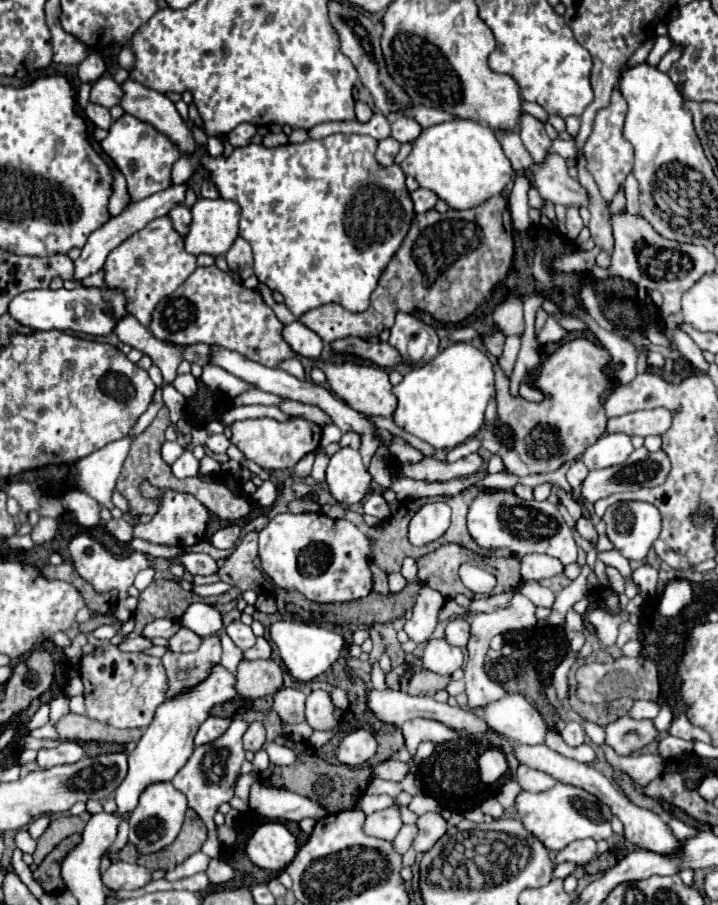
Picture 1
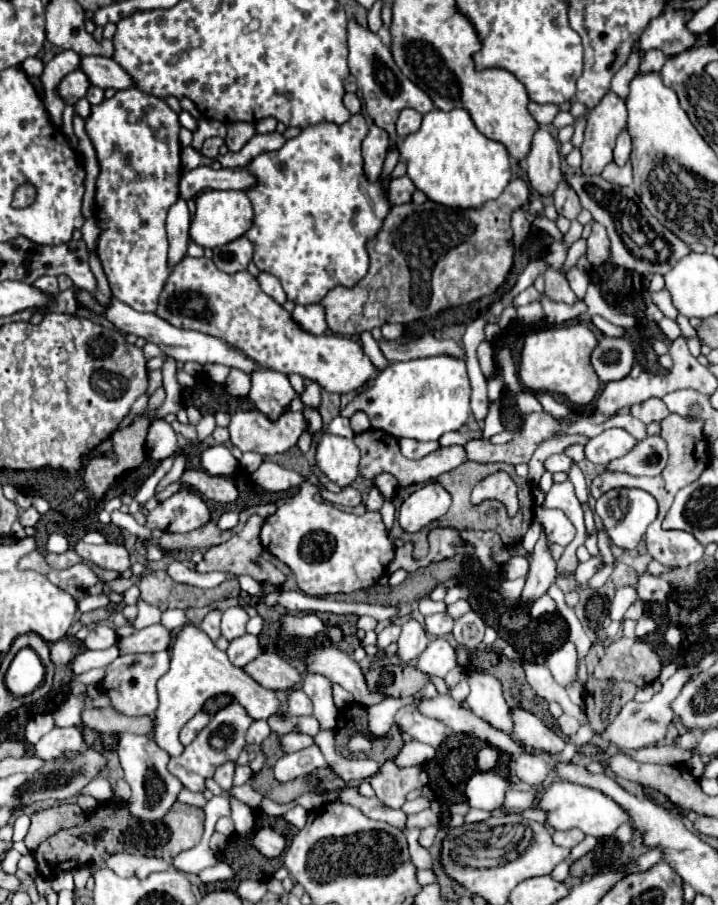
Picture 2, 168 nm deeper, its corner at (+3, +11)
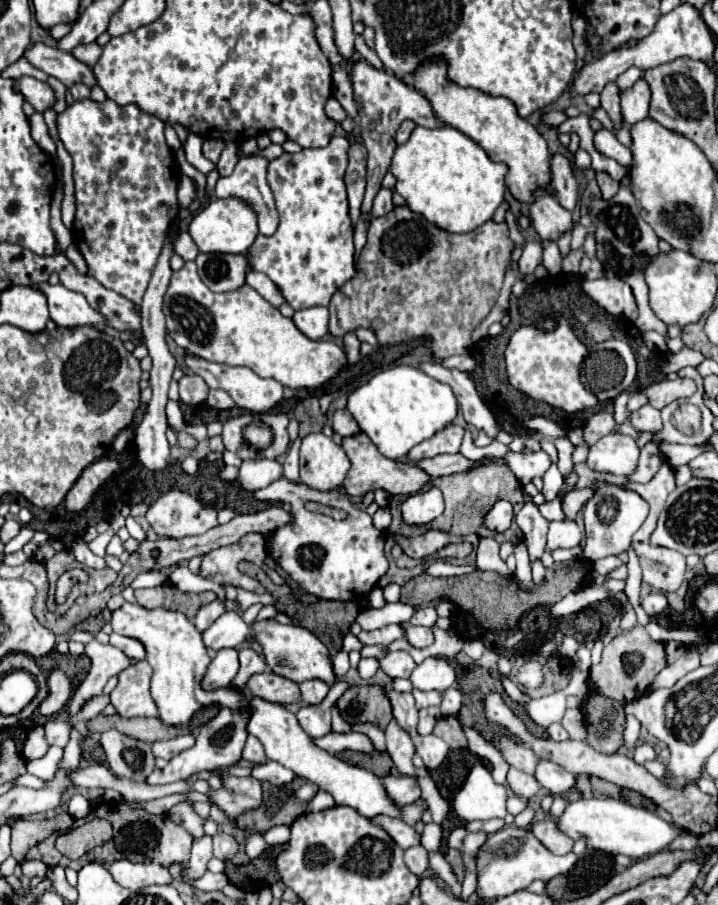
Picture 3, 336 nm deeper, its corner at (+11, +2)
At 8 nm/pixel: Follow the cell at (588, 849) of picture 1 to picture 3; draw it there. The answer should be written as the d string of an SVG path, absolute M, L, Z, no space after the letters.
M542 820L542 822L534 822L530 826L530 832L552 852L552 854L568 854L572 852L574 840L568 838L564 832L558 830L556 820Z

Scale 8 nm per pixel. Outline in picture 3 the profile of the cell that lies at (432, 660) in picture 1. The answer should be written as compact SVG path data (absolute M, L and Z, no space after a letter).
M426 658L422 664L416 666L416 670L410 676L410 682L414 688L428 692L428 690L440 690L446 692L456 682L456 672L444 658Z

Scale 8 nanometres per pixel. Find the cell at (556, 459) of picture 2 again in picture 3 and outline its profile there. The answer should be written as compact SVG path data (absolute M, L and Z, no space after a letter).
M508 450L502 456L502 460L506 462L506 466L516 474L516 478L522 484L528 484L534 476L542 476L544 470L548 470L548 466L552 464L550 456L542 450L528 452L528 454L516 454L516 452Z

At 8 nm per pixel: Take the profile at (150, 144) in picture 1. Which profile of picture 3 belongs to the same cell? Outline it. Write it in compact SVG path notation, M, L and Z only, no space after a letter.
M86 98L76 100L64 112L56 114L56 128L60 142L74 160L76 218L72 238L88 264L88 276L140 306L140 298L148 288L152 270L166 244L168 228L180 212L176 198L180 168L164 140L164 122L152 118L152 114L144 114L138 106L116 106L112 100L94 102Z

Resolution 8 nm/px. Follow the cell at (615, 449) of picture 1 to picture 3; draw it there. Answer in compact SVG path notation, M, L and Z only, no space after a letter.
M612 432L602 436L590 448L586 464L598 472L630 476L638 466L638 454L640 454L640 448L634 438L620 432Z

